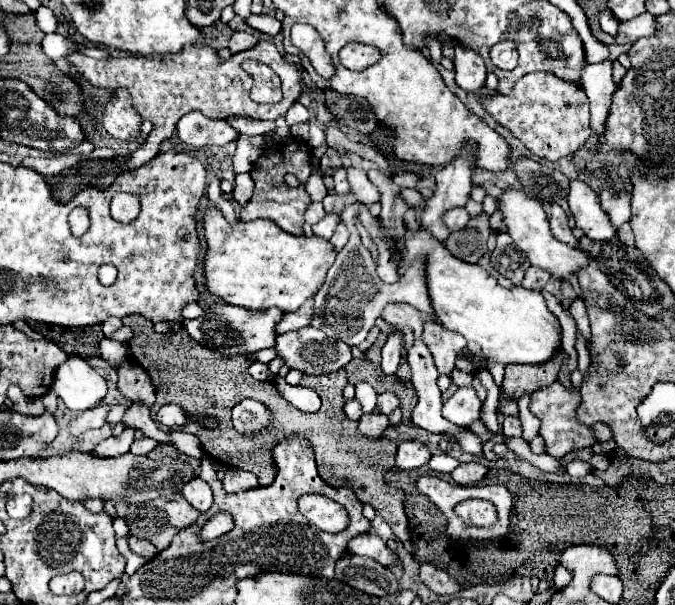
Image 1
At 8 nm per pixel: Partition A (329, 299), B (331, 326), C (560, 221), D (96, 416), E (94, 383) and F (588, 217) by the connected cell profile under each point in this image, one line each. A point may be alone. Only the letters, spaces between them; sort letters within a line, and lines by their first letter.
A B
C
D
E
F

